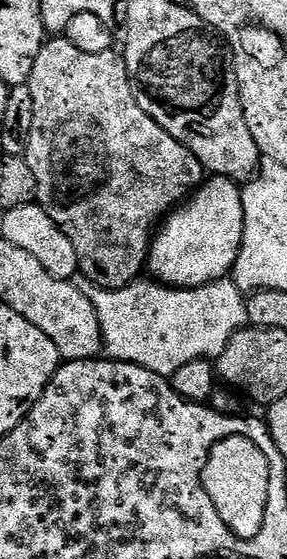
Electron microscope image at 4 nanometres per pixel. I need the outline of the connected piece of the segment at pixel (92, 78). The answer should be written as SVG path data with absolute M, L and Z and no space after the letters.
M50 38L43 44L28 81L31 93L38 95L34 127L28 132L28 159L38 183L37 203L73 241L81 271L106 290L126 288L143 275L156 229L204 183L200 158L147 114L127 61L116 53L88 54L71 40Z

